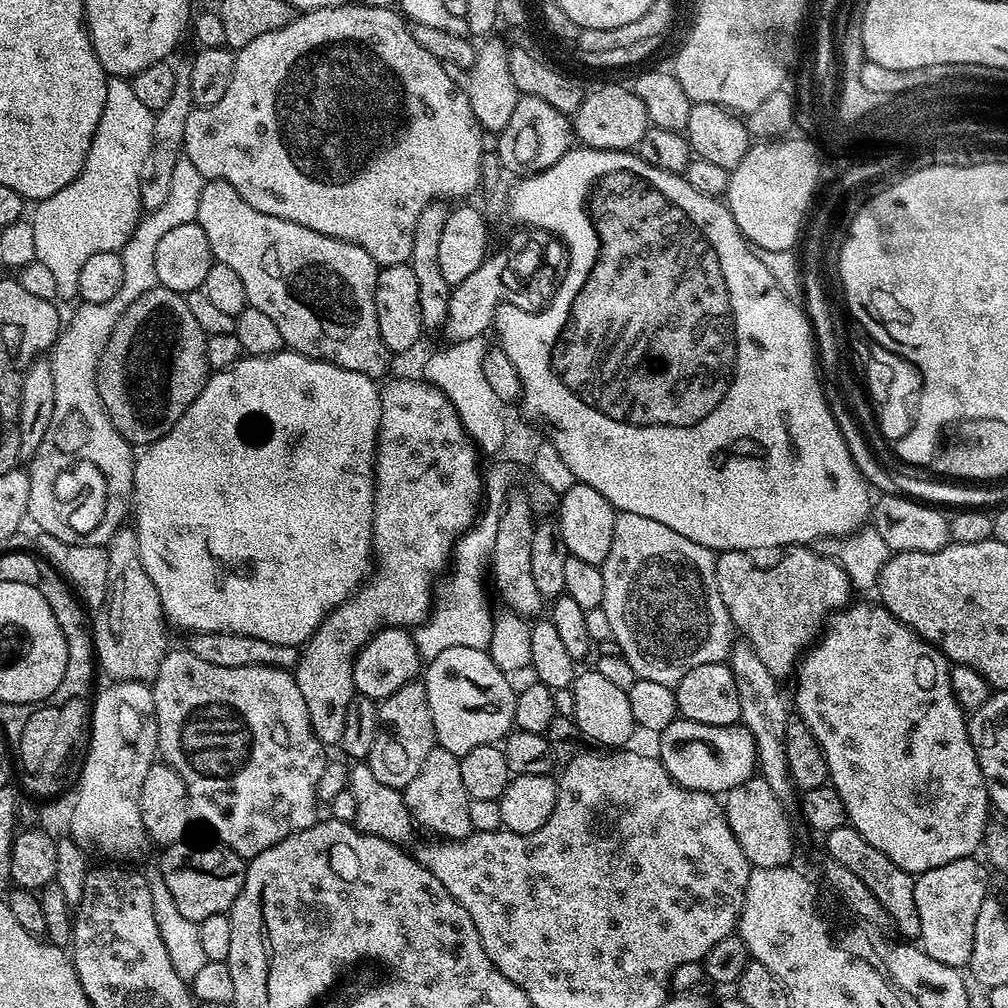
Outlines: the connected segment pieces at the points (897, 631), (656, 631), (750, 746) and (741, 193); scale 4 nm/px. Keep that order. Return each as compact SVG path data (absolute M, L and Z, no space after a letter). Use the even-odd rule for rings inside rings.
M852 602L828 617L818 639L801 655L794 672L795 680L795 715L804 721L804 725L810 730L810 734L814 734L818 746L824 752L830 786L836 791L838 798L842 798L842 806L848 815L847 823L854 830L858 830L858 834L862 834L862 838L866 838L866 842L870 842L874 850L882 850L882 854L886 854L886 858L890 858L894 866L906 870L909 874L934 870L938 866L946 866L946 862L961 860L981 851L984 834L990 823L988 787L978 766L974 746L970 742L968 716L964 709L958 706L954 690L950 686L950 661L944 653L922 639L913 628L894 618L894 614L890 614L890 610L886 610L883 604Z
M621 512L617 515L614 522L614 542L610 542L610 554L606 554L602 565L606 582L606 594L602 607L606 619L610 622L611 639L616 640L618 646L622 646L622 656L630 662L630 666L634 666L639 679L675 686L686 673L694 670L694 666L723 664L727 661L734 643L734 625L732 615L728 613L728 607L722 602L722 594L718 590L716 557L717 553L713 549L702 546L698 542L690 542L690 538L682 538L678 530L670 530L670 526L662 526L662 522L654 522L654 518L641 518L639 514L629 512Z
M677 718L674 722L670 722L670 726L666 726L664 732L659 733L658 740L660 740L658 759L662 762L666 774L670 774L674 782L690 790L726 794L734 790L734 786L742 786L742 782L749 780L758 768L754 738L750 730L746 730L739 722L730 726L706 726L702 722Z
M800 138L790 139L753 143L728 178L728 209L744 239L756 248L793 251L806 224L804 215L813 207L812 195L818 192L814 186L816 166L810 158L810 149Z

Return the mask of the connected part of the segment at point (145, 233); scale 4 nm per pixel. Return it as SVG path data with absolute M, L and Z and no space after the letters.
M181 157L174 166L173 180L170 181L170 193L166 202L156 211L145 213L130 238L120 250L122 258L123 280L121 289L110 298L109 302L86 303L82 302L79 309L71 316L69 322L63 325L59 340L109 340L118 318L129 308L131 303L136 302L142 294L146 294L158 286L157 270L155 269L155 253L158 251L158 243L163 235L177 226L195 223L198 214L199 199L205 186L205 178L195 169L194 164L188 157Z

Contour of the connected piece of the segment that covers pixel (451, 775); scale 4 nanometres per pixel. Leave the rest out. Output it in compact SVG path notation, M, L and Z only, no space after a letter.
M439 746L432 748L426 762L422 762L422 770L414 774L414 782L406 785L402 791L413 821L419 827L421 824L426 831L433 832L436 835L433 837L463 840L465 836L472 835L470 800L466 794L466 786L462 786L460 757L450 754L450 750Z

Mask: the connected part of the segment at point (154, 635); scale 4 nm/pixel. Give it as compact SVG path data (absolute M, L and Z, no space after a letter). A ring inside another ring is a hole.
M117 527L107 537L106 547L110 558L110 582L108 599L102 609L104 617L94 624L96 658L109 681L137 680L148 684L156 679L158 666L162 666L170 650L170 628L166 623L164 607L154 582L150 582L150 574L146 574L142 566L135 527Z

